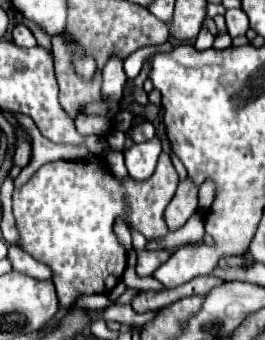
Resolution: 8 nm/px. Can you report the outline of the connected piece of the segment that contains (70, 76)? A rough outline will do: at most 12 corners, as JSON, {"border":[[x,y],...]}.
{"border":[[55,42],[61,106],[75,118],[81,106],[101,98],[101,82],[83,82],[67,62],[67,46]]}

